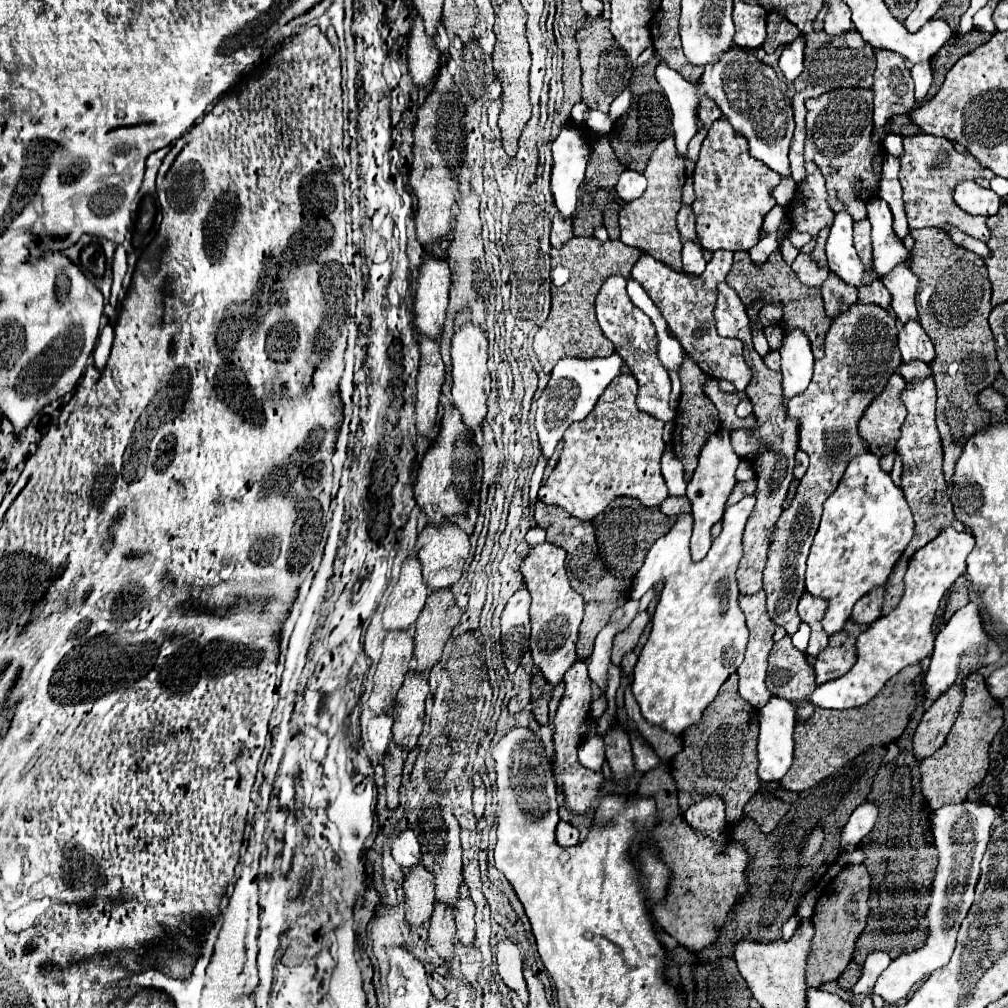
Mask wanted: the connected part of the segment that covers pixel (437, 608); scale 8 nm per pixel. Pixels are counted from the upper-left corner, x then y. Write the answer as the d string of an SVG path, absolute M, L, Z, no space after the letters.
M450 588L434 590L422 614L416 620L416 634L414 634L414 656L416 656L416 672L426 672L432 668L440 656L446 640L452 634L452 628L460 620L460 608L456 606L454 592Z

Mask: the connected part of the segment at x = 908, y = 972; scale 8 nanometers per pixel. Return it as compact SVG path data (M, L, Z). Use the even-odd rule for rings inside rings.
M978 802L944 804L940 810L932 810L930 828L934 834L934 846L938 850L938 868L932 884L932 904L926 912L930 936L924 948L894 958L890 966L878 976L874 992L882 996L888 1004L895 1004L906 998L915 983L922 981L936 968L942 968L944 960L950 960L956 948L958 928L974 902L974 888L980 876L980 860L986 852L986 844L990 840L990 828L996 816L998 810L992 810L992 806L988 804L978 806Z

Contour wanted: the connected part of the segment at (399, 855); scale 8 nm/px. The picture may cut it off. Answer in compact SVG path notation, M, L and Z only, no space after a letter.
M406 828L402 830L394 840L392 840L392 858L404 868L412 868L414 864L420 862L420 844L416 834Z

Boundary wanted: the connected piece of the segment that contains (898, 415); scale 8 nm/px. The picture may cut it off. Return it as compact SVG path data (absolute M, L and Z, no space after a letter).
M892 374L882 394L870 402L858 422L858 434L876 456L894 452L896 440L900 438L900 428L906 418L904 404L900 402L900 388L904 386L906 382L898 374Z

